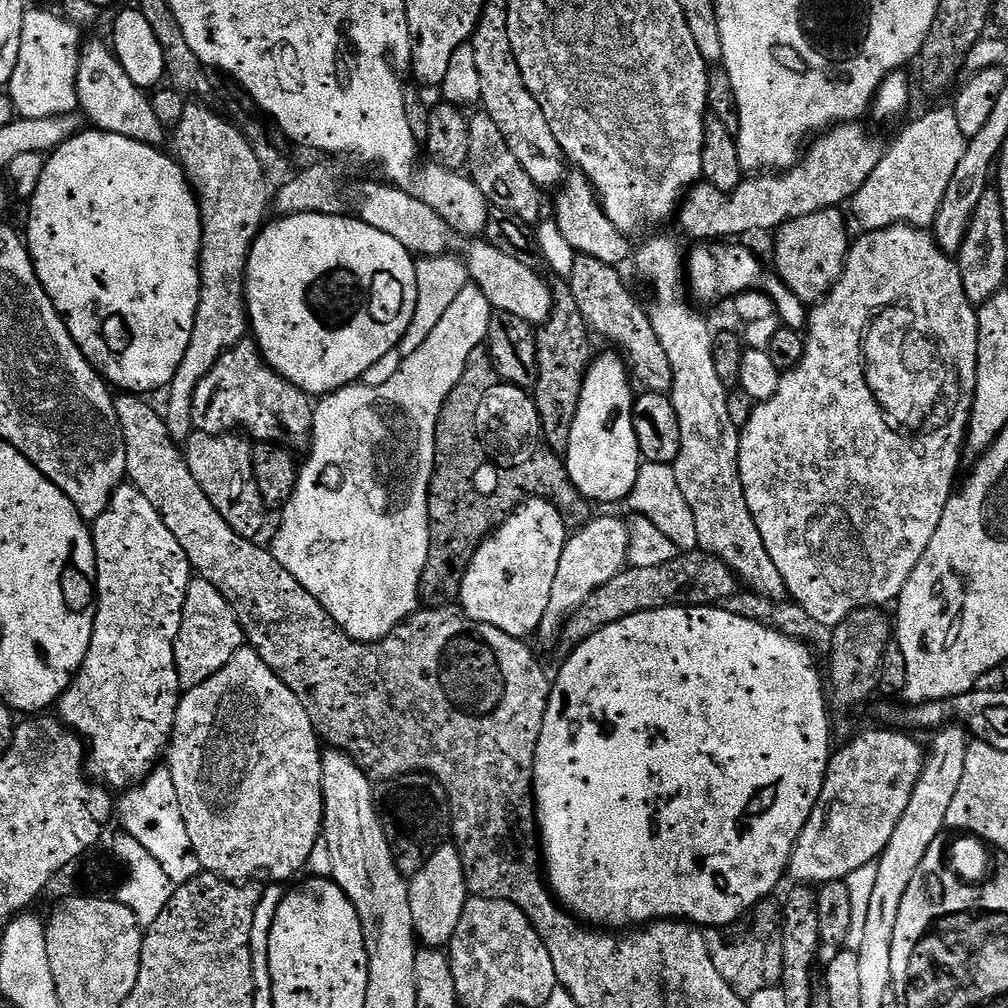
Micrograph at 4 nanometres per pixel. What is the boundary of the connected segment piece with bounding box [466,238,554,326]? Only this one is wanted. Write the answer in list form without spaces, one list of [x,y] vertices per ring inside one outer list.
[[[480,238],[473,240],[476,241],[469,246],[468,256],[466,255],[471,283],[484,291],[495,311],[518,314],[518,318],[526,318],[534,326],[544,324],[550,318],[554,303],[549,281],[544,281],[536,268],[518,262],[518,258],[510,258],[510,254],[502,254],[502,250],[493,244]]]

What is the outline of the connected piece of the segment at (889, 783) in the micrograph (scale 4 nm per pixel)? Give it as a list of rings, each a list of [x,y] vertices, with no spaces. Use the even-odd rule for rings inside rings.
[[[884,730],[888,732],[864,732],[856,736],[845,748],[831,753],[828,769],[824,775],[822,794],[798,838],[788,863],[787,875],[796,879],[800,886],[819,886],[831,880],[847,881],[854,870],[862,866],[876,864],[886,850],[886,842],[894,835],[898,821],[906,806],[910,806],[910,794],[924,769],[925,745],[915,740],[915,735],[904,730]]]

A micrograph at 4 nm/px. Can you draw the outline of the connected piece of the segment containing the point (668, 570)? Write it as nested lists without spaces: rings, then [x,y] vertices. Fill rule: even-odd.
[[[697,550],[678,554],[670,562],[663,566],[631,566],[619,572],[606,586],[597,590],[594,597],[596,604],[596,628],[605,628],[615,620],[626,618],[630,614],[649,612],[659,608],[706,608],[720,606],[736,592],[738,577],[732,572],[722,558],[718,558],[713,552]]]

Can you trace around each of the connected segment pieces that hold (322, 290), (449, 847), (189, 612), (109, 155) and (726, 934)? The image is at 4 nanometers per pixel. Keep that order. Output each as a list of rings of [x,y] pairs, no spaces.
[[[302,212],[293,216],[277,215],[275,217],[277,220],[269,219],[261,228],[248,255],[244,295],[248,302],[248,323],[251,335],[267,364],[279,376],[286,378],[312,398],[323,398],[329,392],[337,392],[340,388],[357,383],[367,372],[373,371],[379,365],[376,364],[379,360],[386,359],[391,352],[395,353],[399,349],[400,339],[404,337],[414,318],[414,310],[418,302],[416,260],[413,253],[406,251],[402,242],[398,242],[398,238],[390,238],[390,234],[382,234],[382,230],[374,230],[374,226],[349,216],[348,214],[327,216],[321,212]]]
[[[445,842],[422,866],[418,875],[411,877],[408,897],[414,926],[421,937],[437,936],[441,942],[451,940],[454,930],[464,913],[464,903],[469,898],[468,883],[464,880],[464,867],[460,861],[460,851],[455,843]]]
[[[194,578],[182,610],[182,626],[176,639],[176,669],[181,689],[202,686],[206,678],[218,674],[240,648],[245,647],[244,631],[226,598],[210,582]]]
[[[81,130],[76,135],[69,138],[65,144],[61,144],[55,152],[51,153],[44,161],[44,169],[42,170],[42,178],[38,182],[38,186],[34,190],[34,194],[30,197],[32,204],[28,208],[28,236],[26,232],[26,243],[28,252],[32,256],[32,265],[38,274],[38,282],[46,290],[46,294],[50,298],[50,302],[54,302],[54,306],[58,310],[58,314],[64,319],[64,325],[68,327],[68,332],[74,338],[76,345],[82,350],[82,354],[91,362],[93,368],[104,377],[109,385],[117,386],[121,384],[123,391],[128,394],[149,394],[155,388],[161,390],[167,389],[172,383],[174,374],[178,370],[178,365],[182,362],[182,354],[186,354],[186,346],[190,346],[190,334],[194,330],[194,318],[198,310],[198,294],[200,293],[200,243],[202,242],[202,226],[200,225],[200,204],[196,200],[196,194],[192,191],[192,185],[188,183],[188,179],[184,177],[184,170],[179,163],[171,155],[168,156],[155,144],[143,144],[129,136],[122,134],[114,134],[113,132],[102,132],[99,130]]]
[[[772,898],[761,900],[752,907],[752,911],[741,916],[733,924],[723,928],[708,928],[704,932],[710,958],[714,966],[718,966],[718,974],[722,974],[722,978],[726,978],[730,987],[745,998],[758,994],[758,990],[777,987],[784,978],[784,913],[781,905],[775,904],[774,901]]]

